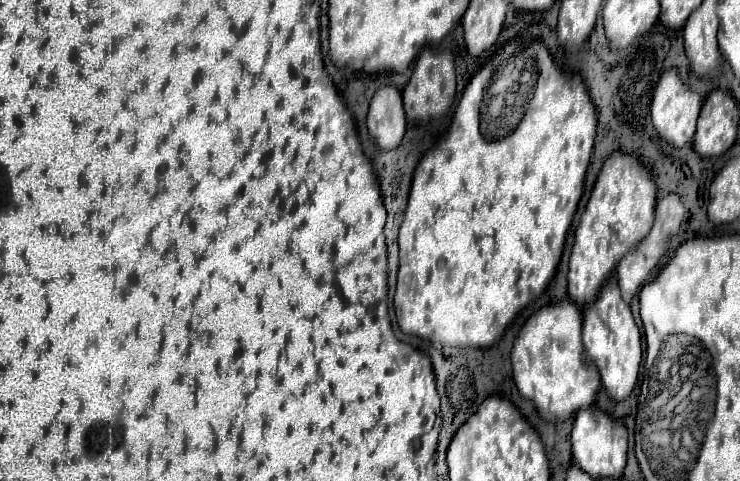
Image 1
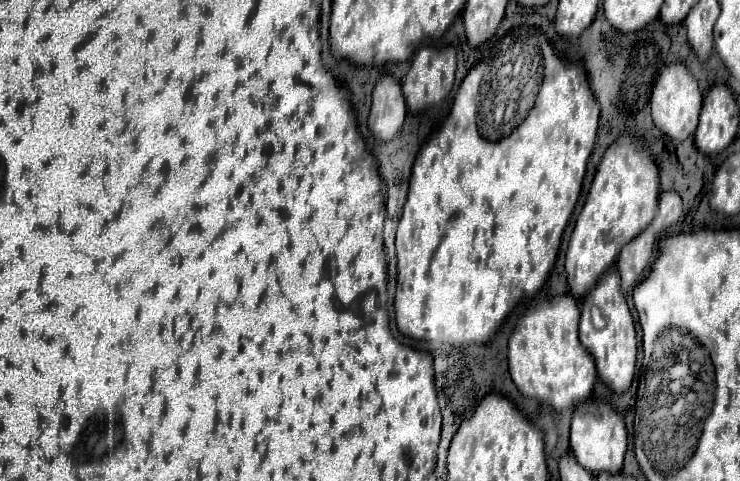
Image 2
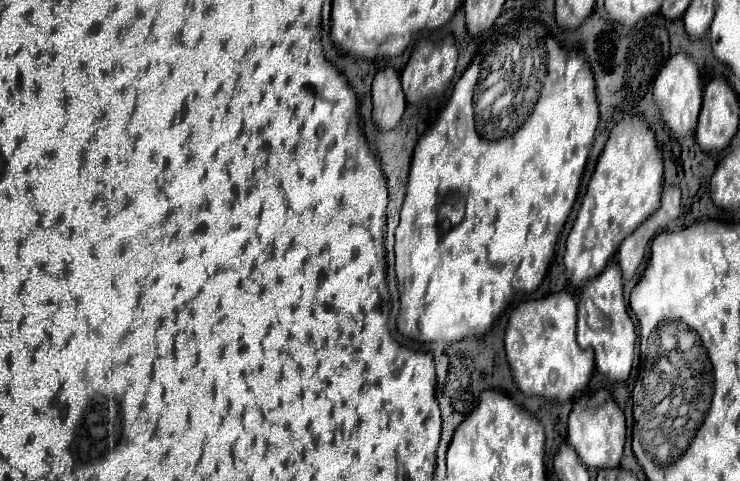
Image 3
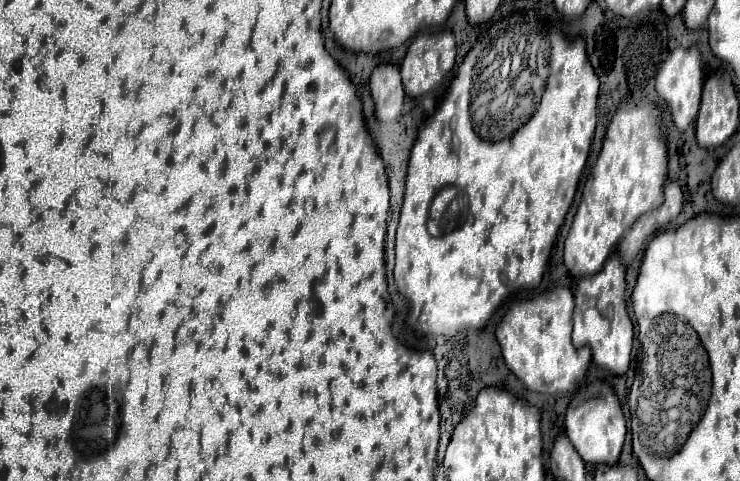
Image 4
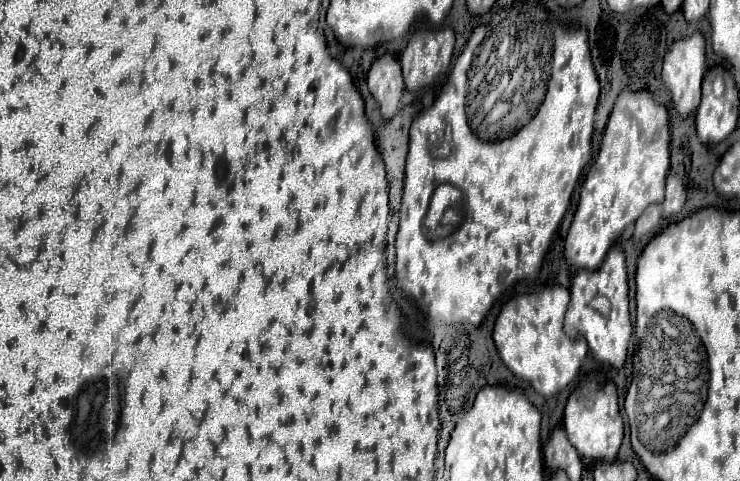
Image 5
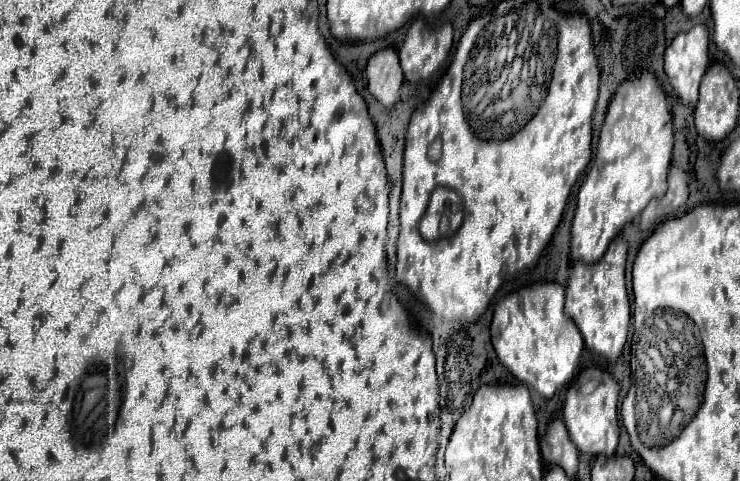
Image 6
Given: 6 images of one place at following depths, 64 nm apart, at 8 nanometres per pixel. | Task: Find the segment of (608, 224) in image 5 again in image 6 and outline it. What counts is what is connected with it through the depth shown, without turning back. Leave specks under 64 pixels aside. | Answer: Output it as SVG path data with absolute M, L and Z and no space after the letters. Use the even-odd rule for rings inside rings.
M644 70L638 78L624 80L610 100L606 120L600 128L596 160L578 190L570 240L572 260L598 262L624 224L632 222L652 198L660 198L666 192L672 140L672 114L656 76Z

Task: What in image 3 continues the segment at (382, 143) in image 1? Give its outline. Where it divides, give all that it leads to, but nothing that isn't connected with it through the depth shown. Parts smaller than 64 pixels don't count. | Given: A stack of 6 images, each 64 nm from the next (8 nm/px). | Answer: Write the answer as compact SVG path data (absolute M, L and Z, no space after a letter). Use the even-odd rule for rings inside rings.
M384 68L372 82L372 120L380 130L394 128L406 108L406 98L400 86L400 74L394 68Z

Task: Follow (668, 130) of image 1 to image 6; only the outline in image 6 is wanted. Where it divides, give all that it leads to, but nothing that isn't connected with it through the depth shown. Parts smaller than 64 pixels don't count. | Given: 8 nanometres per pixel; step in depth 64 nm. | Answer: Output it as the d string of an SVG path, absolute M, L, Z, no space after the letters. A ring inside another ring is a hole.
M698 24L688 32L680 32L664 52L666 76L680 100L688 104L698 102L698 86L708 64L706 24Z

